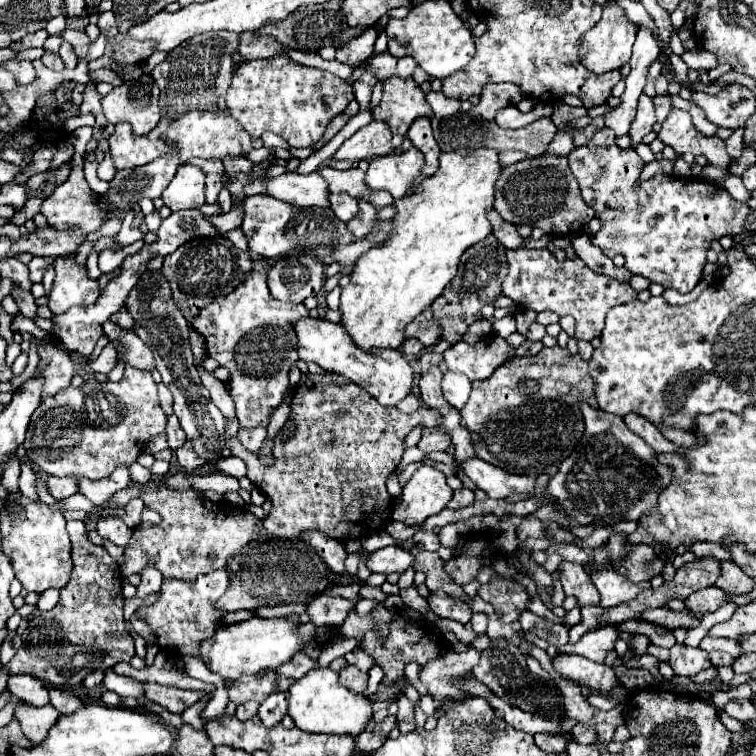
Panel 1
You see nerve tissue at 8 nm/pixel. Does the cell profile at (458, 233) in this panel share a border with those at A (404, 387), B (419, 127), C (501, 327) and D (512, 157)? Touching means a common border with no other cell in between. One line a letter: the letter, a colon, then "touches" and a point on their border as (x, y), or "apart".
A: touches (360, 347)
B: touches (437, 168)
C: apart
D: touches (498, 160)

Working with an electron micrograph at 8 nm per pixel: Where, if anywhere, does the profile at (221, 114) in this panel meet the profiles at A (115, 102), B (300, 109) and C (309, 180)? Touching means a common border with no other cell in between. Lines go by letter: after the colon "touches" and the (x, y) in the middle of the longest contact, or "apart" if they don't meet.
A: touches (159, 109)
B: touches (231, 114)
C: apart

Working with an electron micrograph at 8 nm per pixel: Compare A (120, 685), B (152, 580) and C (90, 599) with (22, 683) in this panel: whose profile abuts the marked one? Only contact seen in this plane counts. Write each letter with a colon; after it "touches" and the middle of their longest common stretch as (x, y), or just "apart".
A: apart
B: apart
C: touches (34, 676)

